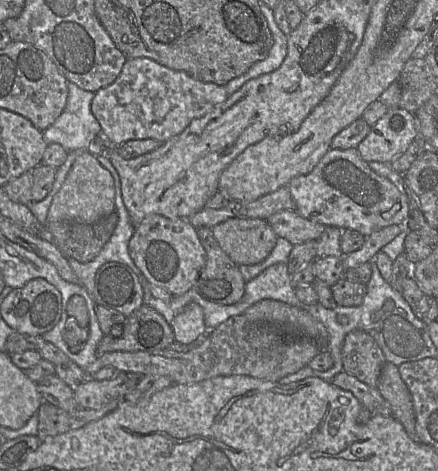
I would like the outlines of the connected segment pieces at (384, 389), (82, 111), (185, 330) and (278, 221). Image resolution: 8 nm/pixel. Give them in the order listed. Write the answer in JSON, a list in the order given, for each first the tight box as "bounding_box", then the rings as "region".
[{"bounding_box":[378,363,421,443],"region":[[[392,363],[384,365],[378,379],[378,389],[390,404],[392,416],[403,425],[415,442],[421,443],[415,427],[416,418],[411,394],[400,376],[398,366]]]},{"bounding_box":[42,81,101,151],"region":[[[68,81],[67,103],[59,117],[47,129],[42,131],[43,138],[47,144],[58,143],[66,151],[82,151],[92,139],[100,136],[101,126],[91,111],[91,102],[94,92],[81,89],[76,84]]]},{"bounding_box":[171,303,206,344],"region":[[[190,303],[174,316],[171,323],[174,339],[181,344],[194,342],[206,331],[204,313],[200,305]]]},{"bounding_box":[265,210,326,246],"region":[[[295,210],[273,213],[265,221],[277,237],[288,240],[293,246],[317,240],[326,229],[326,226],[302,217]]]}]

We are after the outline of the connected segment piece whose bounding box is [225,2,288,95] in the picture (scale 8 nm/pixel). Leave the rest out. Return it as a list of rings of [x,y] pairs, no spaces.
[[[260,2],[260,9],[265,16],[268,27],[272,33],[273,46],[264,60],[254,63],[244,74],[230,80],[225,85],[228,95],[236,92],[249,80],[278,69],[286,56],[288,36],[278,27],[274,19],[273,10],[269,8],[269,6]]]

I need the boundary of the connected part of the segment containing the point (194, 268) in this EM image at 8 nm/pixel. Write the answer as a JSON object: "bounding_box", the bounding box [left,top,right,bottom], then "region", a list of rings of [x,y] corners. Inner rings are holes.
{"bounding_box":[128,214,206,297],"region":[[[158,214],[147,216],[136,226],[128,251],[148,282],[166,289],[173,297],[189,291],[206,264],[206,252],[197,228],[186,219],[170,219]]]}

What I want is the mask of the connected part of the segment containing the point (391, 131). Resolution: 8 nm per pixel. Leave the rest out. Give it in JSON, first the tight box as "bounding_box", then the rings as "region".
{"bounding_box":[357,107,419,163],"region":[[[400,107],[389,109],[359,143],[357,150],[368,162],[391,163],[403,154],[419,135],[415,115]]]}

